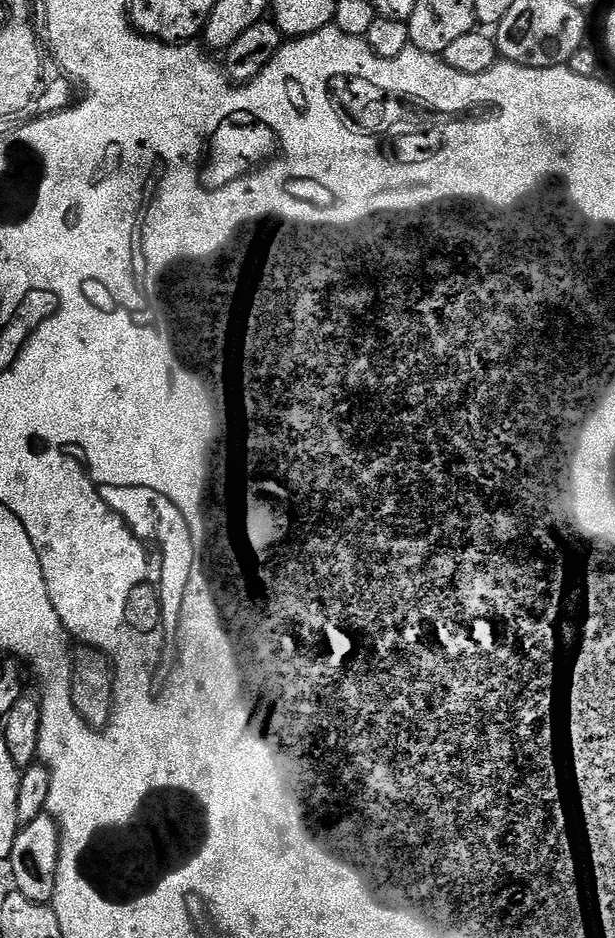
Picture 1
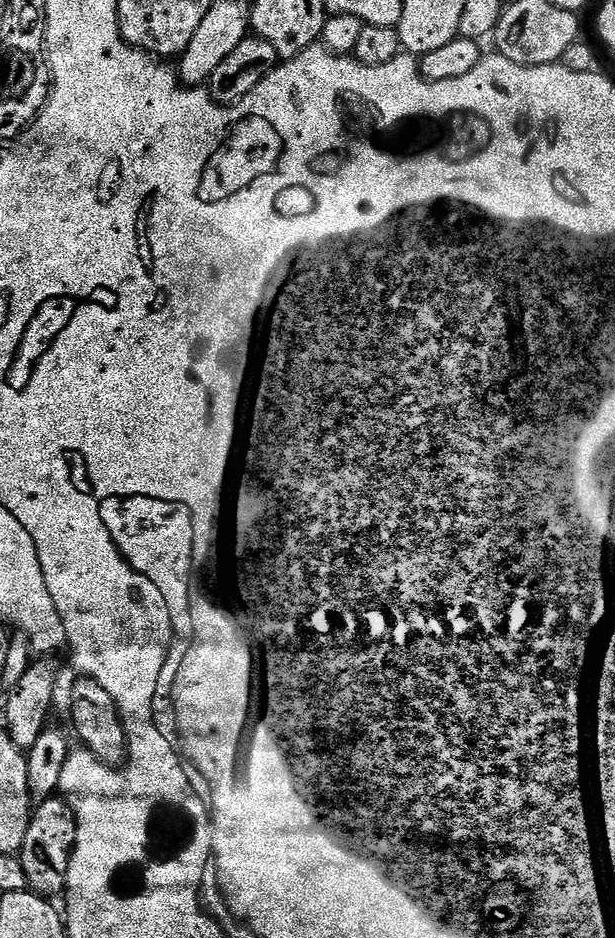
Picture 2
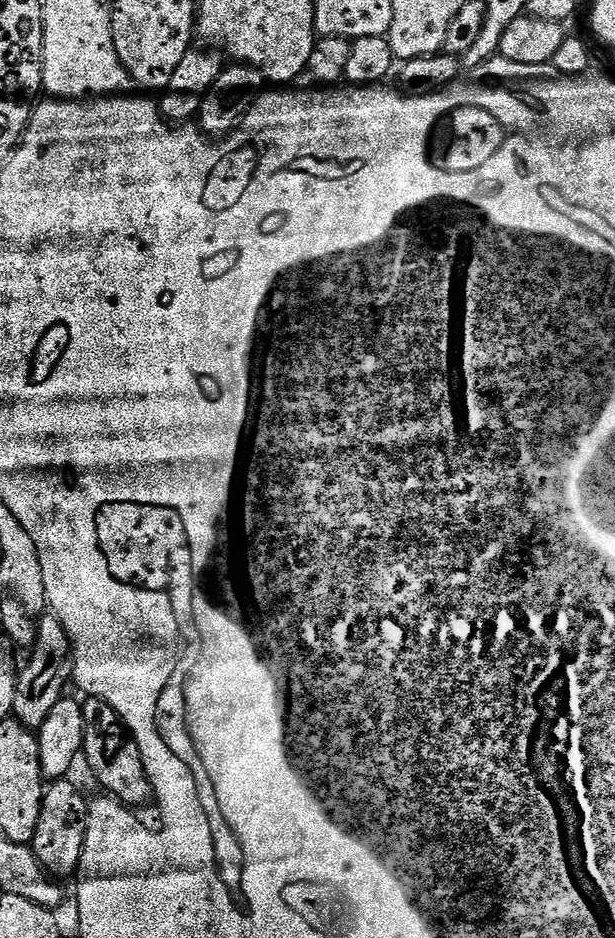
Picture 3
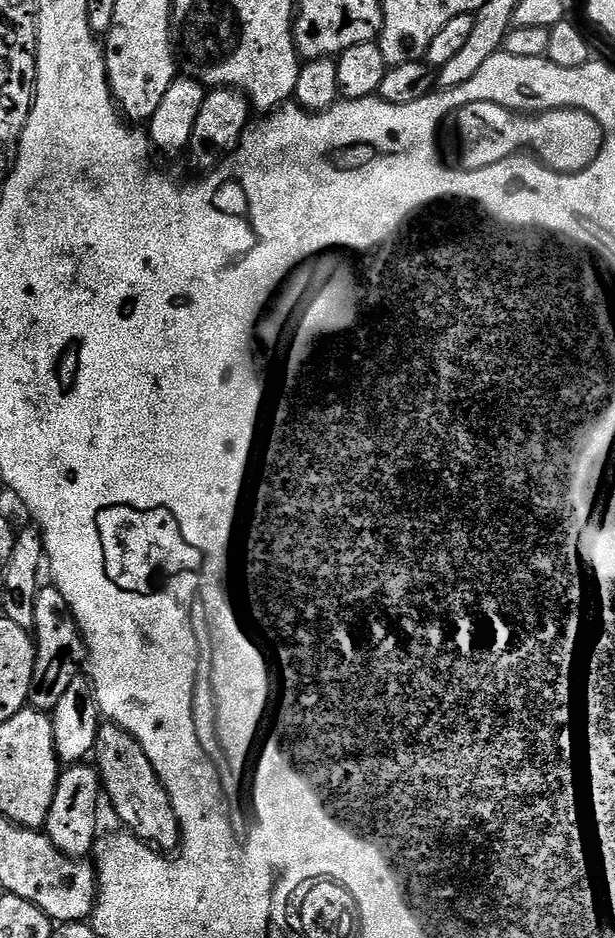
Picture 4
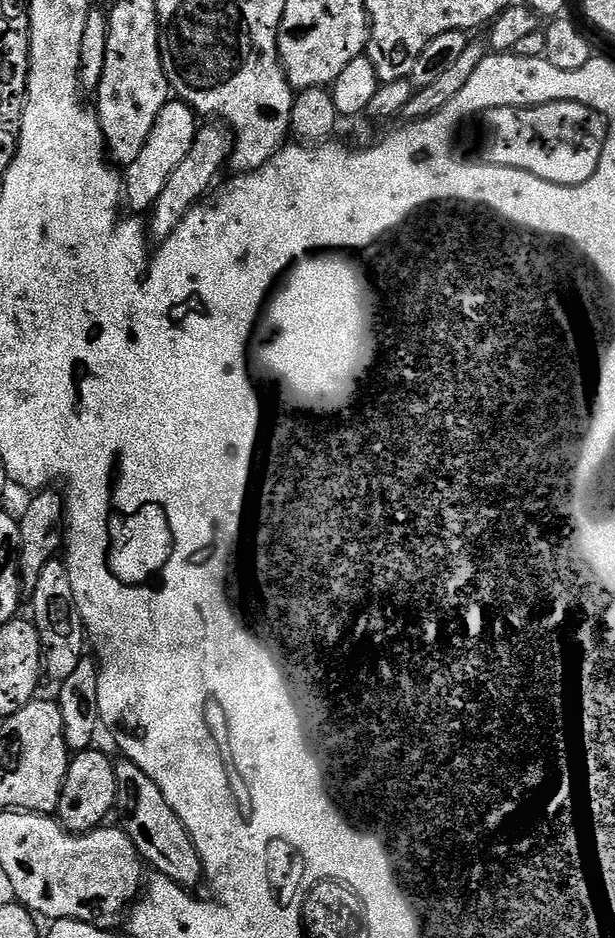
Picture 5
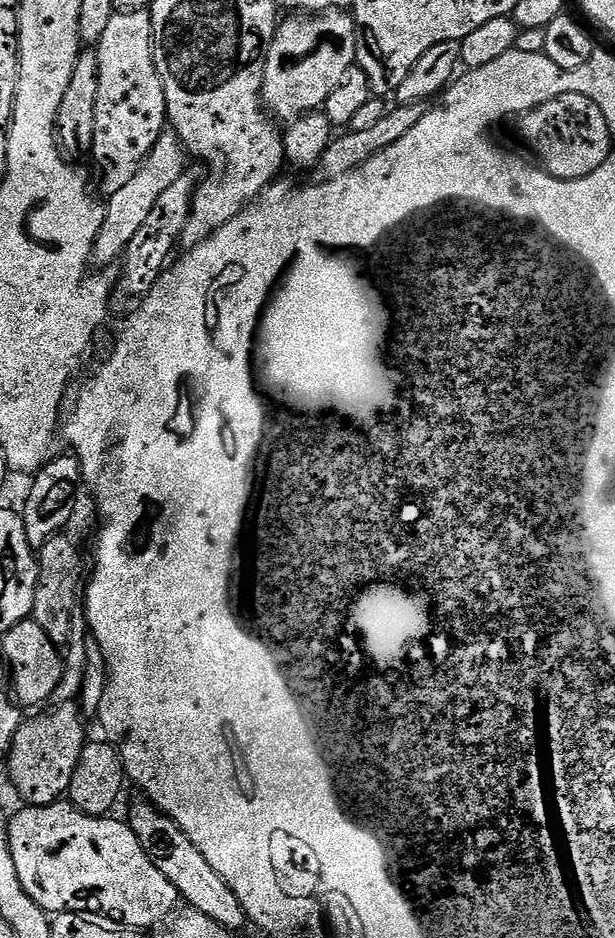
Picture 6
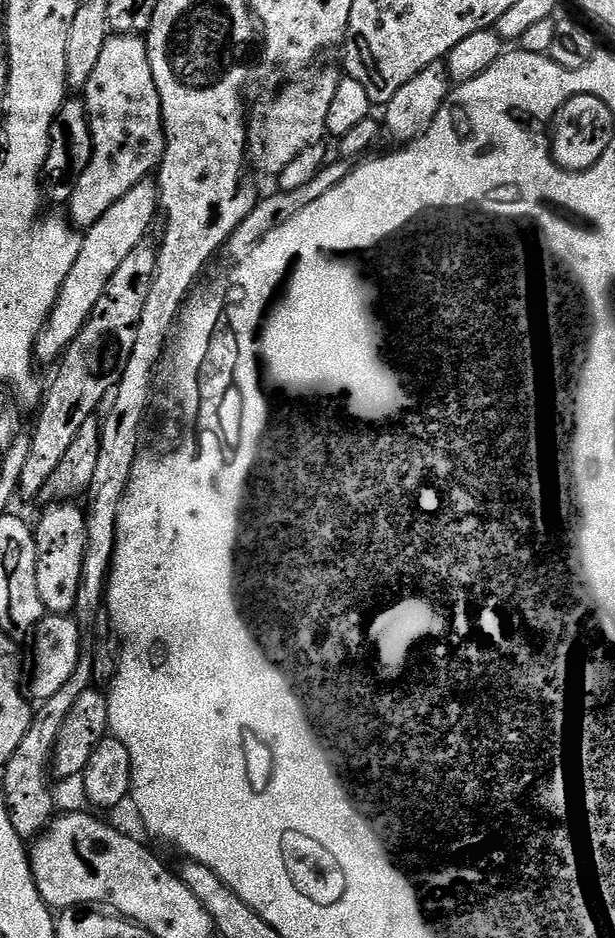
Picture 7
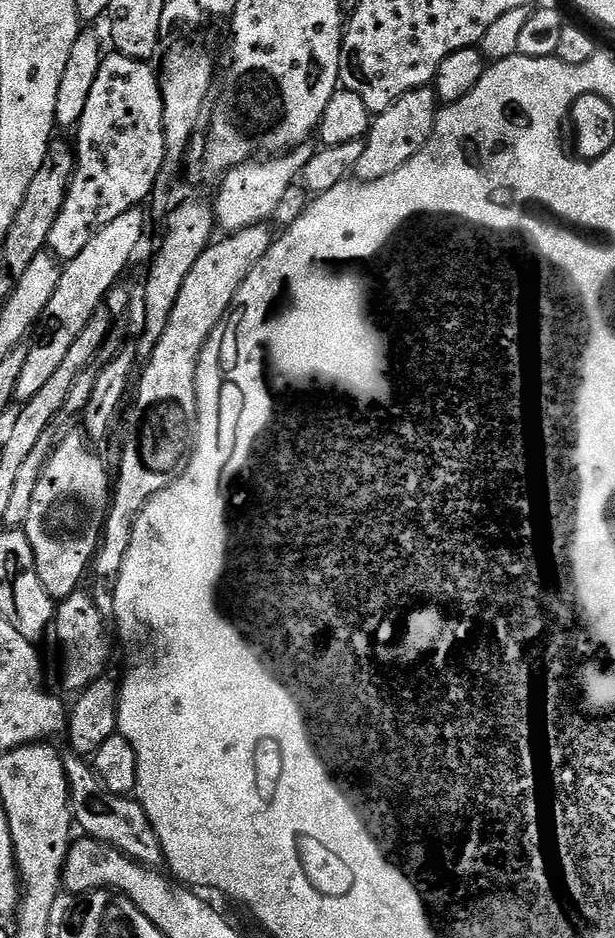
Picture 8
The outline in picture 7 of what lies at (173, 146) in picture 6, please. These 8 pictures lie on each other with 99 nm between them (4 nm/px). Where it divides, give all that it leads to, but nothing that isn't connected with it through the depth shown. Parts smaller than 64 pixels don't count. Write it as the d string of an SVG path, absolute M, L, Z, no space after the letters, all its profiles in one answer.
M149 178L138 182L134 190L130 190L94 222L83 233L78 258L74 258L74 266L70 266L70 274L66 274L66 282L62 282L62 290L58 294L56 304L48 315L48 320L36 336L34 360L37 365L55 365L64 351L78 338L82 326L90 318L94 306L98 306L98 298L102 298L102 290L106 290L106 282L114 278L118 266L129 256L134 246L145 241L148 227L152 219L157 219L160 206L160 189L155 179Z

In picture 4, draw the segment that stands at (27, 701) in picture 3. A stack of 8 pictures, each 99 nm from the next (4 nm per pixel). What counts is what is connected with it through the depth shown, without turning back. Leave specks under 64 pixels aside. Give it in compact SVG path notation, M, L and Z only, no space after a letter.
M54 586L41 587L34 602L34 643L37 647L34 672L30 682L28 704L39 712L51 713L58 706L62 694L81 675L86 660L86 640L80 634L76 619L68 609L66 598Z

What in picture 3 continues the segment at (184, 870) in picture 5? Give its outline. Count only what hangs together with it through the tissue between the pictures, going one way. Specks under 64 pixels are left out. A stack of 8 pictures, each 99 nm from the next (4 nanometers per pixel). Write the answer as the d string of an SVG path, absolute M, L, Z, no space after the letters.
M101 707L101 712L91 713L90 724L85 730L82 756L88 759L96 780L101 784L107 795L117 799L122 804L137 806L153 799L152 783L142 758L140 743L133 738L132 733L122 723L114 709Z

